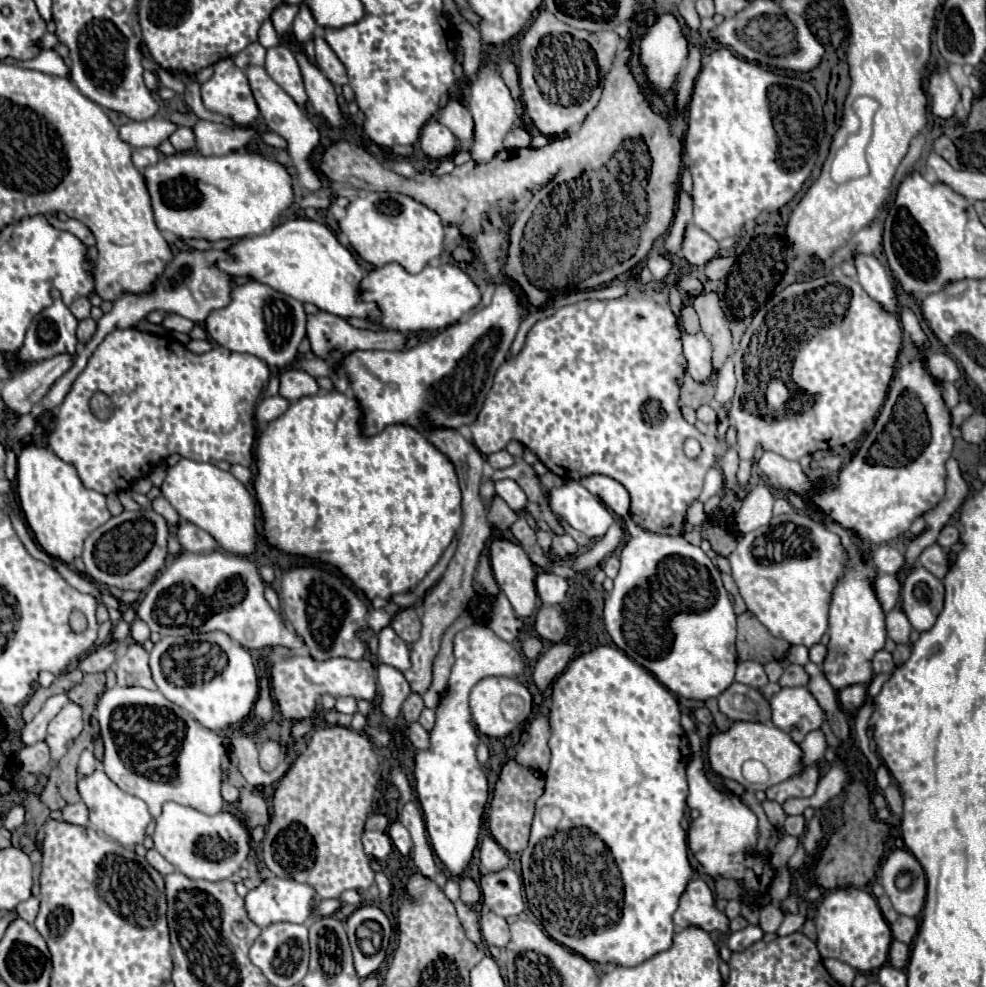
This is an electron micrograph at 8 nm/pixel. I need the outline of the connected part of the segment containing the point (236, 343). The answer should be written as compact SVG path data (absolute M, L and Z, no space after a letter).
M248 281L234 287L228 307L208 315L206 331L214 343L226 349L256 355L268 365L282 369L296 359L298 345L306 337L306 313L298 299L284 295L264 283Z

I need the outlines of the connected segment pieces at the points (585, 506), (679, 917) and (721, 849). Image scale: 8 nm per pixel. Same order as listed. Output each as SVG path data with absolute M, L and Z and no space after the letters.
M566 481L550 491L550 507L570 527L586 533L590 539L604 537L614 523L606 505L594 497L580 481Z
M692 879L688 891L680 899L680 905L674 913L674 925L678 929L700 927L706 933L728 931L728 919L714 905L714 895L702 879Z
M693 757L686 768L686 779L688 783L688 807L696 809L700 815L698 819L692 821L690 829L688 829L688 847L694 853L694 857L702 863L704 871L712 877L722 875L722 877L732 877L732 879L742 879L748 887L750 893L762 893L768 889L770 881L772 881L772 869L764 867L760 855L756 855L754 847L756 847L756 839L758 839L758 819L756 815L742 803L740 797L736 797L734 793L724 793L724 791L716 791L709 781L700 757Z

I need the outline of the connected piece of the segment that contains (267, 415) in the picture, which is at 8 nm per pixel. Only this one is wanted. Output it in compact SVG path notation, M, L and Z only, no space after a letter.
M276 395L276 397L264 397L258 407L256 407L256 421L258 421L258 427L264 427L266 423L270 423L272 419L280 417L286 409L288 409L290 401Z

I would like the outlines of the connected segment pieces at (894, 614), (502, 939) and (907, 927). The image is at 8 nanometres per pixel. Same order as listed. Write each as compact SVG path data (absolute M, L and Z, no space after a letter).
M892 609L886 613L886 631L894 643L908 643L912 625L902 609Z
M482 911L480 931L482 931L482 939L484 939L486 945L496 945L496 947L502 949L510 941L506 919L496 917L492 911Z
M900 915L898 921L896 921L894 925L890 925L890 929L892 929L894 939L910 945L912 939L914 939L914 935L918 933L918 923L916 923L914 917L904 917L904 915Z

